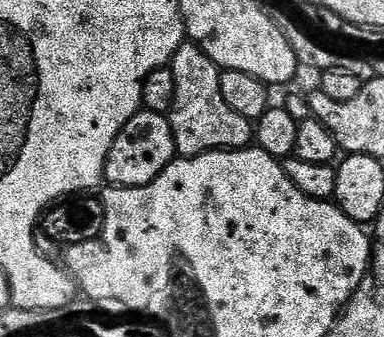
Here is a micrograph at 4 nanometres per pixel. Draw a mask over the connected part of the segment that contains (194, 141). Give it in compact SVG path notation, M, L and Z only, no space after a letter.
M194 43L181 44L175 53L171 70L175 77L175 101L167 118L173 130L173 146L181 157L201 155L205 151L239 151L254 142L255 127L250 120L239 117L235 109L223 101L219 89L221 68Z

